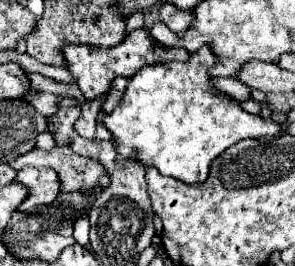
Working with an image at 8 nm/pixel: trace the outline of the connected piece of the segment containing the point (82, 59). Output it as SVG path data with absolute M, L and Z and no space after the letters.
M146 28L134 30L130 32L122 44L114 46L114 48L98 48L98 46L66 46L66 62L68 62L68 70L72 72L72 76L76 78L82 94L86 98L96 98L96 96L104 96L108 94L112 80L118 76L130 78L134 76L142 66L148 64L156 64L156 62L172 62L172 60L180 60L184 62L186 58L190 58L190 54L184 48L166 48L160 42L154 42L154 38L150 36L150 32Z

